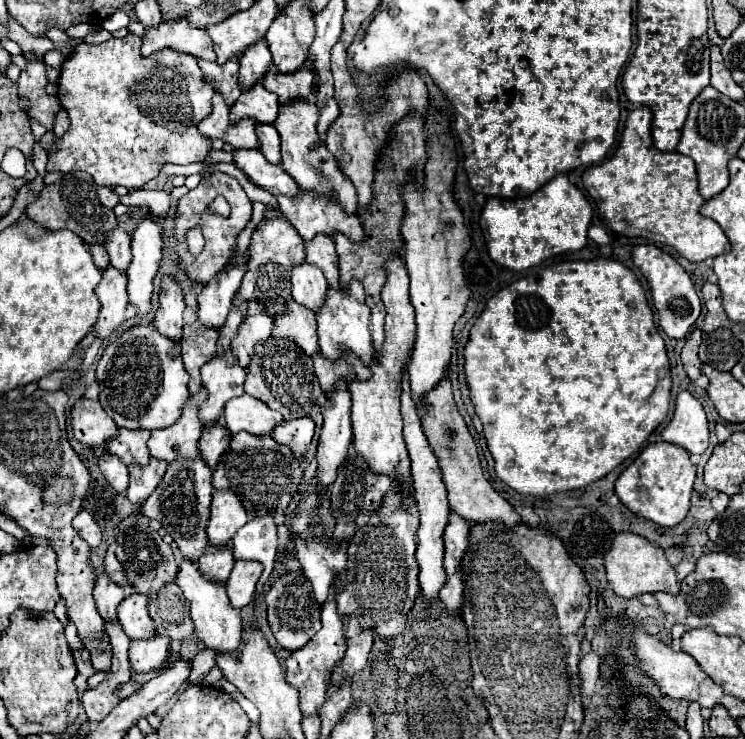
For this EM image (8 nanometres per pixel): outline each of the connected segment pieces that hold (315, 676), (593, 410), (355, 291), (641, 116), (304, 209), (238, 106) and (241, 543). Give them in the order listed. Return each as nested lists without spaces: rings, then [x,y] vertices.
[[[335,588],[331,590],[331,596],[327,598],[327,602],[321,608],[321,622],[323,622],[323,626],[321,626],[319,634],[315,634],[315,638],[311,638],[311,642],[307,642],[307,646],[293,652],[285,660],[285,676],[287,676],[287,682],[299,690],[303,716],[317,716],[319,708],[325,702],[325,694],[329,690],[329,684],[331,684],[329,680],[331,680],[331,674],[333,674],[333,666],[337,666],[343,660],[343,654],[345,654],[343,622],[337,614]]]
[[[575,260],[561,262],[555,266],[545,266],[529,276],[519,278],[517,282],[505,286],[499,294],[495,294],[483,314],[471,328],[469,342],[465,346],[465,374],[471,390],[471,400],[475,402],[475,412],[483,422],[483,434],[487,438],[487,448],[495,460],[497,478],[507,486],[517,490],[519,494],[545,496],[555,492],[579,490],[603,476],[607,476],[613,468],[617,468],[623,460],[637,454],[647,436],[665,420],[669,402],[671,402],[671,370],[669,358],[665,350],[665,342],[659,336],[653,312],[645,298],[645,290],[637,276],[617,260]]]
[[[351,282],[351,290],[343,292],[343,290],[333,290],[329,288],[327,292],[327,302],[325,308],[317,314],[317,334],[319,334],[319,348],[321,354],[327,360],[339,360],[345,352],[351,352],[355,356],[359,356],[359,360],[369,366],[373,360],[373,342],[371,342],[371,334],[369,334],[369,326],[371,326],[371,310],[365,304],[365,296],[363,296],[363,288],[359,286],[359,282]]]
[[[647,106],[635,108],[625,122],[615,156],[583,174],[583,186],[607,220],[607,228],[629,238],[645,238],[671,246],[691,262],[729,252],[725,232],[715,220],[699,212],[707,200],[697,190],[697,168],[693,160],[679,152],[657,150],[651,138],[651,122],[653,114]]]
[[[301,192],[297,198],[283,198],[283,196],[279,196],[277,200],[279,200],[279,210],[281,210],[283,218],[285,218],[287,222],[291,222],[291,226],[301,234],[303,240],[311,240],[311,238],[315,238],[317,234],[333,236],[335,232],[345,234],[347,238],[351,238],[351,240],[357,242],[357,244],[361,244],[363,238],[365,238],[359,216],[349,216],[347,212],[343,212],[343,210],[339,208],[339,204],[329,202],[327,198],[317,198],[317,196],[313,196],[313,194]]]
[[[261,84],[251,88],[247,94],[241,94],[239,100],[231,106],[231,122],[239,122],[243,118],[253,118],[261,124],[273,124],[279,116],[279,100],[275,94],[267,92]]]
[[[271,516],[249,520],[233,538],[235,560],[257,560],[265,568],[265,579],[259,579],[256,593],[259,594],[269,580],[277,554],[277,526]]]

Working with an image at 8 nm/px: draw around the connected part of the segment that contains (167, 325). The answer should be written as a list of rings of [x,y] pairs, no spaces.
[[[163,278],[159,294],[159,310],[155,314],[153,326],[159,330],[159,334],[171,338],[173,342],[179,342],[183,334],[183,312],[185,302],[179,284],[173,278]]]

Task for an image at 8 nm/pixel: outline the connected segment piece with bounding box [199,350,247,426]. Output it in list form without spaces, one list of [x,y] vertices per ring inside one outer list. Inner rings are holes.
[[[231,350],[225,356],[215,356],[211,362],[207,362],[201,368],[203,388],[207,390],[207,400],[199,408],[199,418],[203,426],[215,426],[217,420],[223,414],[225,402],[229,402],[235,396],[245,394],[243,382],[245,382],[243,368],[231,354]]]

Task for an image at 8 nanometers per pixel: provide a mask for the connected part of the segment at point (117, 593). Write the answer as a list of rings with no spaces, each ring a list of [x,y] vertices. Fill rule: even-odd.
[[[107,574],[97,576],[93,598],[97,602],[97,610],[105,622],[117,622],[117,608],[125,598],[125,590],[113,584]]]

